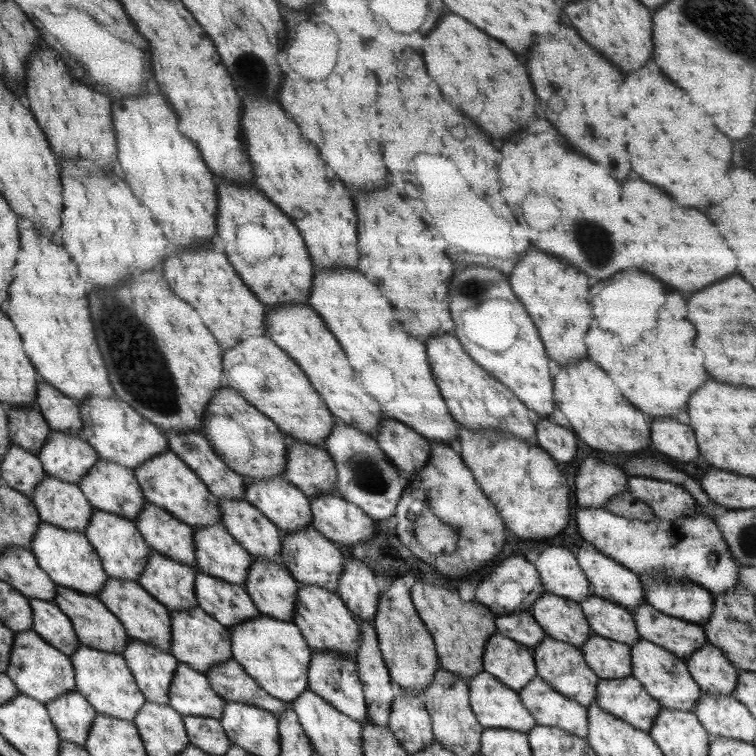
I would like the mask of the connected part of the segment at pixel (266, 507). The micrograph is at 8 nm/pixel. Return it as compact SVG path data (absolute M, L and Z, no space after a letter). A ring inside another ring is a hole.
M280 476L265 480L245 479L244 500L259 510L281 534L311 525L309 499Z

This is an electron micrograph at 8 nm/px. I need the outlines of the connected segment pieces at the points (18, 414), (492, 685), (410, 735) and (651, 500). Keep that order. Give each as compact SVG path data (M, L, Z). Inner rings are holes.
M35 406L7 407L8 434L19 448L38 454L50 437L50 428Z
M485 671L475 674L468 682L468 695L470 709L484 729L505 729L528 733L536 725L533 716L521 704L519 695L497 682L496 678Z
M404 692L390 706L387 728L408 754L423 750L433 741L431 721L419 694Z
M629 476L626 479L626 490L649 507L656 520L669 524L691 515L693 498L676 484Z

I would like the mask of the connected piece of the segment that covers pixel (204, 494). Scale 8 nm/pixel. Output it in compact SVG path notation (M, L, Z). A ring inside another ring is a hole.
M166 450L146 460L133 472L145 501L162 508L175 519L190 526L192 531L201 529L201 526L213 526L220 523L219 510L217 510L218 498L215 498L197 475L171 451Z

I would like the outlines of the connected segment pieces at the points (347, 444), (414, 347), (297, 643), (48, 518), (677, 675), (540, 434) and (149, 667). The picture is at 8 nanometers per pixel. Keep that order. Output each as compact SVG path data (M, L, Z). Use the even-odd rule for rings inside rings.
M336 421L322 447L329 453L336 468L335 494L345 499L345 502L357 506L374 521L394 515L394 507L397 507L397 501L407 488L409 480L397 472L395 465L378 447L374 436Z
M329 268L313 278L313 288L311 288L307 304L321 316L329 332L335 336L335 340L347 354L349 364L361 380L363 390L378 402L384 418L392 418L405 424L430 443L441 442L449 445L451 440L458 438L458 424L451 418L445 401L433 380L427 362L426 346L399 328L400 322L393 318L393 308L379 294L377 286L367 282L355 270Z
M258 614L229 628L231 656L269 696L281 702L293 702L307 686L307 669L311 650L300 630L292 622Z
M48 474L38 483L29 502L35 507L41 523L81 535L89 525L93 510L77 485Z
M639 638L637 643L629 648L631 676L636 678L642 689L659 703L660 708L669 710L683 710L692 712L700 697L700 688L691 678L686 664L674 654L661 646L652 644L649 641Z
M535 417L536 445L545 450L558 464L569 464L575 458L577 440L570 429L552 423L549 418Z
M133 639L127 640L125 651L121 652L121 656L125 659L127 668L129 668L144 699L157 704L168 704L169 685L178 665L178 660L171 654L161 653L161 651L140 641L133 641Z

